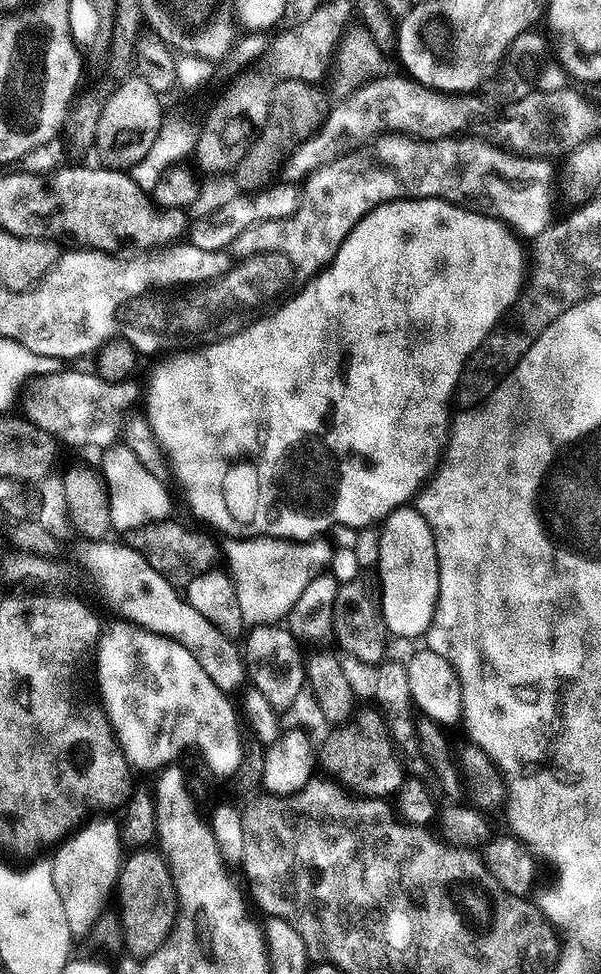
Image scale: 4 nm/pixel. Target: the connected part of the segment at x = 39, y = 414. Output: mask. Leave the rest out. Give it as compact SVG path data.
M92 370L54 372L50 376L41 376L31 381L27 389L29 392L26 416L36 427L51 432L57 441L76 439L84 444L93 444L96 450L111 448L118 440L120 411L130 407L135 400L137 403L141 399L142 388L136 383L135 379L131 379L120 384L108 384Z

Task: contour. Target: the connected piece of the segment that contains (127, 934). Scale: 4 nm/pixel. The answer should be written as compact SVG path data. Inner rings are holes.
M155 847L138 848L123 857L120 874L116 878L114 900L120 903L118 913L123 932L123 950L137 958L149 956L158 950L172 932L178 905L172 871L168 868L168 861Z

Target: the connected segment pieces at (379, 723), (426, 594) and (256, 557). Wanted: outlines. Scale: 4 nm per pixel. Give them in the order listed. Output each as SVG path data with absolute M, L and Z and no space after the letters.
M361 707L353 711L353 714L345 724L333 727L332 732L324 740L324 745L318 748L318 764L324 767L323 775L331 778L340 785L341 788L347 788L349 792L365 798L384 798L389 794L394 794L404 785L406 779L406 768L402 763L395 747L389 746L390 737L388 729L384 727L384 718L375 707Z
M415 506L395 508L379 525L380 541L378 542L378 562L375 575L380 575L380 592L378 603L380 616L384 619L385 629L396 636L420 636L428 631L432 615L436 609L438 598L438 558L434 546L434 534L426 522L426 518Z
M254 536L243 541L244 544L244 576L237 575L236 593L238 606L242 609L245 625L274 624L283 621L293 608L309 591L312 579L320 571L327 569L332 563L333 545L328 545L324 538L310 540L277 540L274 536Z

